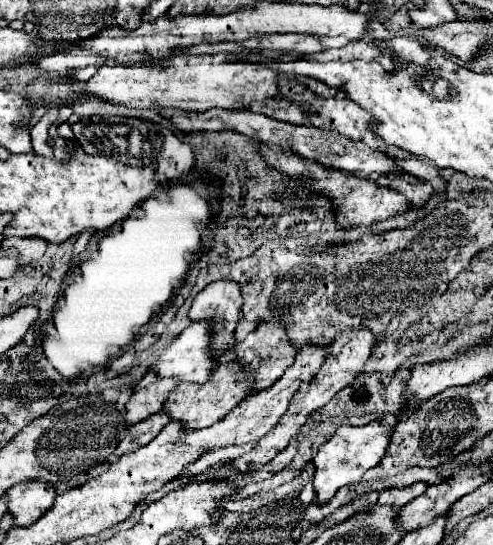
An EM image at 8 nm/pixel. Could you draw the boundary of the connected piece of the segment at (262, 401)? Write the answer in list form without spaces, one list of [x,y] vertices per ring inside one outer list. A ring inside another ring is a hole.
[[[306,345],[304,349],[300,349],[300,353],[296,355],[294,365],[268,389],[264,391],[256,391],[250,397],[246,397],[240,405],[236,405],[220,423],[208,427],[208,429],[196,429],[196,431],[188,431],[188,435],[184,437],[184,443],[194,445],[194,447],[202,447],[204,451],[212,451],[224,445],[232,445],[232,443],[248,443],[254,441],[262,435],[266,435],[276,423],[278,419],[284,415],[284,411],[288,409],[288,403],[292,399],[292,395],[300,389],[302,383],[310,383],[314,373],[320,369],[320,365],[324,363],[326,355],[330,351],[330,345]]]

